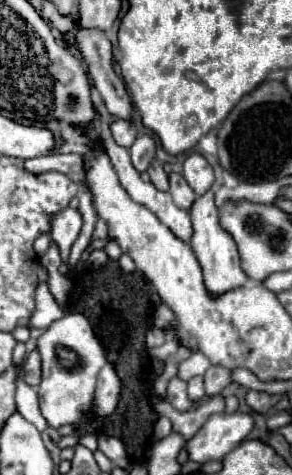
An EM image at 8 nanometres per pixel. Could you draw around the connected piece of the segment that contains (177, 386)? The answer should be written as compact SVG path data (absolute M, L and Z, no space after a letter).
M173 378L169 382L167 388L167 400L179 410L179 412L187 412L193 408L193 402L187 396L187 382L181 382L179 378Z

